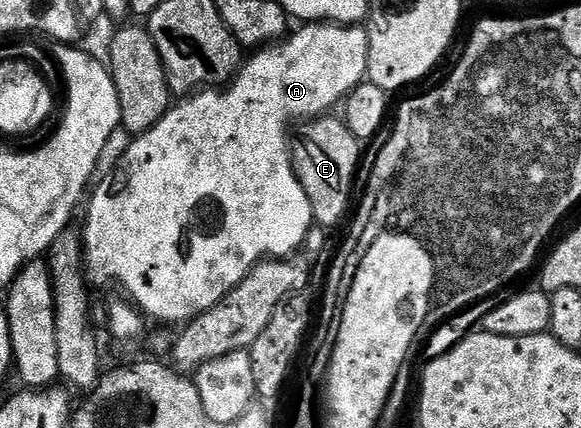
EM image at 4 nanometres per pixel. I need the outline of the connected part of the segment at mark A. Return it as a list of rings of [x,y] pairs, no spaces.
[[[312,22],[310,24],[303,24],[298,27],[300,30],[294,34],[294,32],[288,33],[286,36],[279,39],[278,42],[272,42],[270,46],[265,46],[254,51],[255,54],[246,59],[243,65],[240,66],[238,74],[231,79],[230,82],[226,83],[222,88],[203,88],[198,92],[192,93],[190,96],[184,97],[182,100],[176,101],[172,105],[170,110],[165,112],[165,116],[160,122],[157,123],[153,128],[149,128],[145,133],[138,135],[131,143],[127,146],[127,151],[119,158],[119,163],[115,166],[115,171],[100,184],[99,187],[96,185],[94,187],[93,193],[90,195],[89,201],[86,203],[87,206],[87,223],[81,226],[81,233],[83,236],[83,265],[86,267],[85,273],[87,275],[88,283],[95,284],[95,282],[115,282],[119,281],[119,286],[124,295],[134,305],[138,306],[140,310],[143,311],[144,315],[150,316],[151,314],[155,318],[160,318],[161,321],[167,322],[181,322],[180,324],[188,324],[194,321],[195,318],[201,316],[205,312],[209,312],[216,304],[222,301],[224,297],[231,290],[238,287],[243,280],[245,280],[247,274],[250,273],[252,269],[264,259],[286,259],[288,256],[294,255],[296,251],[300,249],[301,246],[301,235],[305,235],[309,232],[311,226],[313,225],[313,219],[311,217],[311,205],[309,204],[309,196],[305,193],[300,193],[299,197],[299,232],[295,231],[295,226],[293,223],[287,219],[287,194],[283,191],[283,173],[290,171],[293,166],[293,145],[291,146],[291,125],[294,124],[298,118],[303,118],[302,120],[314,120],[320,116],[326,115],[335,105],[342,103],[346,99],[347,95],[359,85],[360,82],[364,81],[367,77],[367,57],[369,56],[369,40],[367,39],[367,30],[364,29],[362,25],[356,24],[354,26],[341,26],[334,22]]]

